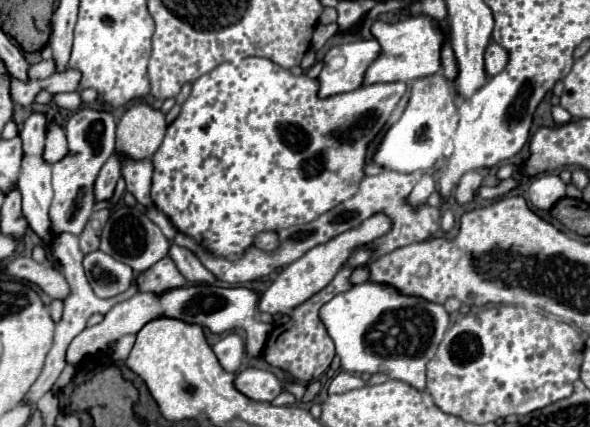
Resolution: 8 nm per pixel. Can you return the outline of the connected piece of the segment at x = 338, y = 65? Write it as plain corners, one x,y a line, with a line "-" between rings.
356,41
332,47
324,57
324,67
318,75
318,97
354,91
362,85
368,65
378,57
378,41

